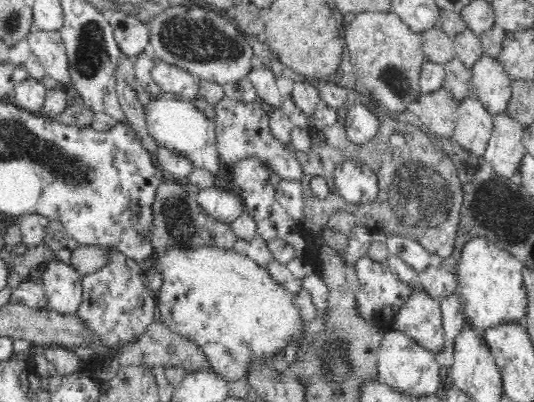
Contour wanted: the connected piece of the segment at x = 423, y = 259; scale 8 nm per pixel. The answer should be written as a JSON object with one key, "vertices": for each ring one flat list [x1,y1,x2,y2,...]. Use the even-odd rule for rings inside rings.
{"vertices":[[393,233,387,235,386,242,390,253,402,258,417,273,422,272,430,266,430,259,432,259,430,251,426,247,422,247,414,238]]}

